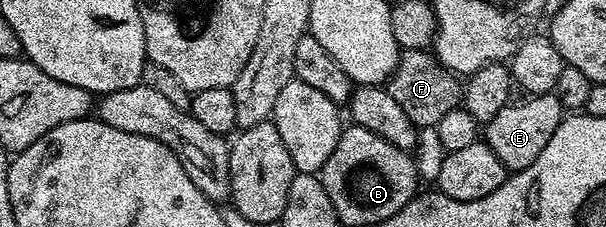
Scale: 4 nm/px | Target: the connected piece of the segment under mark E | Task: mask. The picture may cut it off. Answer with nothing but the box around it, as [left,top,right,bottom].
[483,94,563,173]

